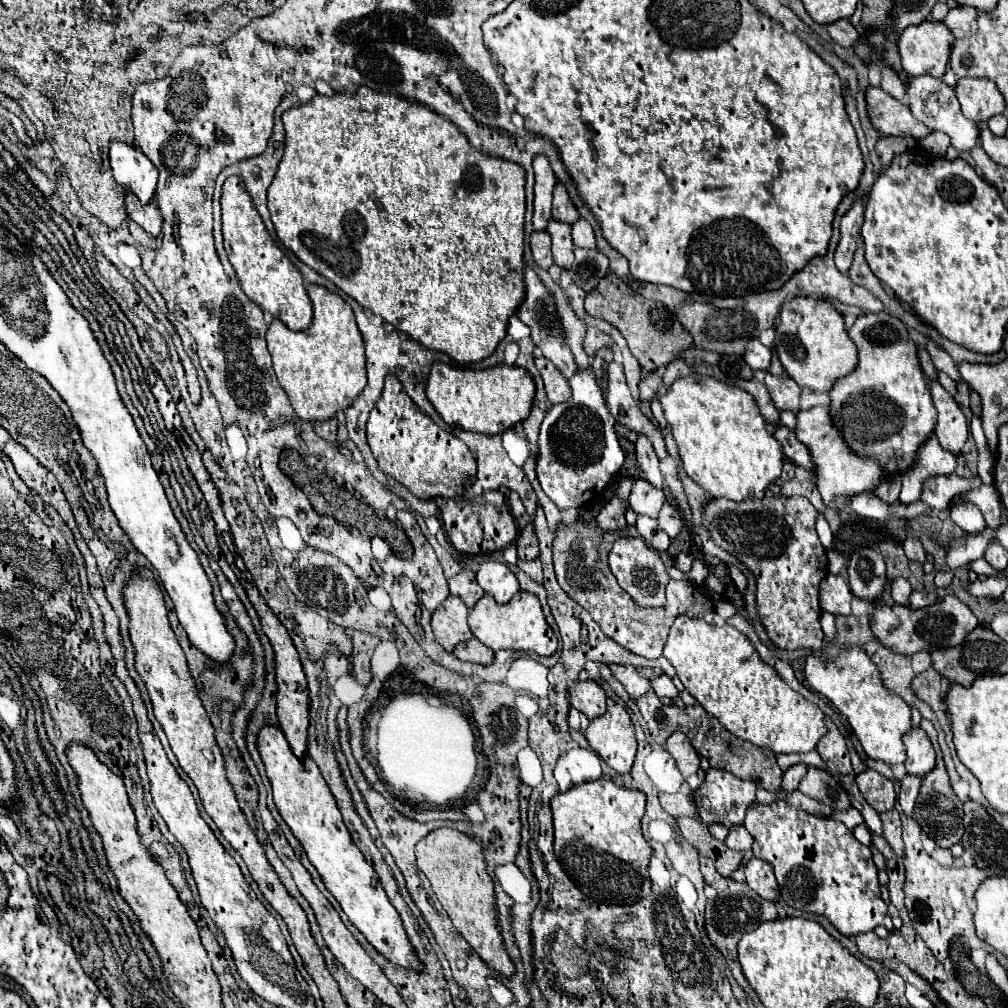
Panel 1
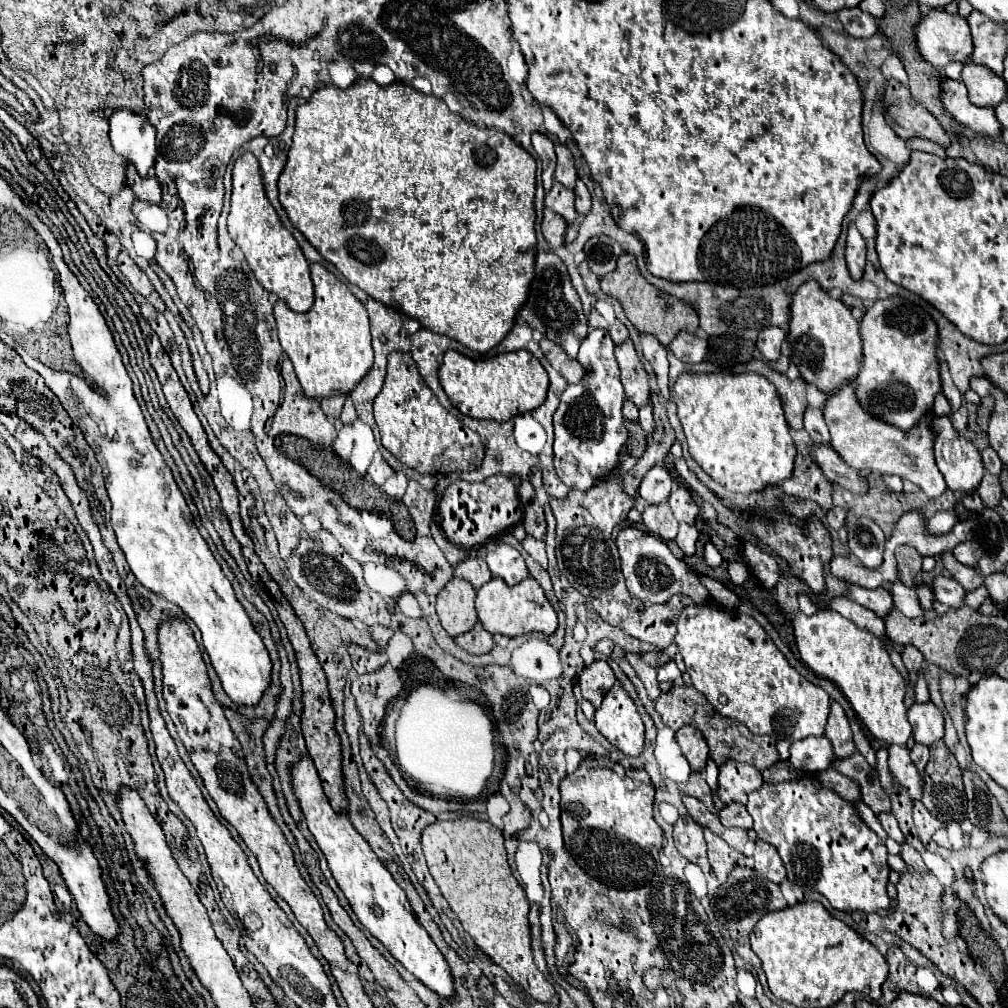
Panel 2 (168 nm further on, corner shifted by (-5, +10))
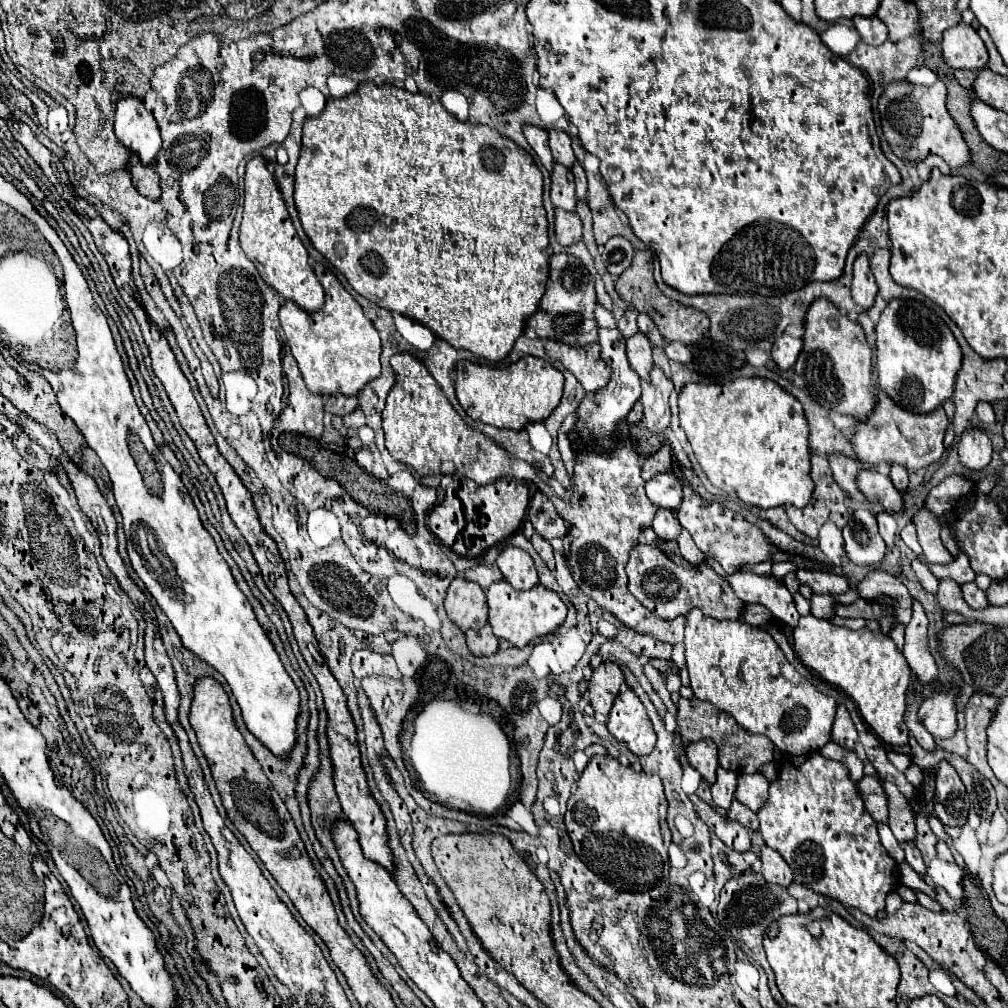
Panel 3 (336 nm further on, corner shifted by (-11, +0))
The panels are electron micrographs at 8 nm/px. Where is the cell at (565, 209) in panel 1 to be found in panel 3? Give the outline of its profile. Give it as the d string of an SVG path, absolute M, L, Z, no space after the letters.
M548 129L548 137L550 137L550 149L552 149L554 159L558 163L564 163L566 167L572 167L576 157L574 157L574 151L570 147L568 133L560 131L560 129Z

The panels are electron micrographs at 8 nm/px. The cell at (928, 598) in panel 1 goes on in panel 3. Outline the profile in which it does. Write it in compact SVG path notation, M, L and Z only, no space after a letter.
M966 583L966 585L962 585L962 593L964 593L966 603L968 603L972 609L984 609L984 607L990 605L986 593L984 593L982 589L978 589L976 583Z

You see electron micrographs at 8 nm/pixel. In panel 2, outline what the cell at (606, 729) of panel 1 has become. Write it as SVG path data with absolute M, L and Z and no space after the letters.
M616 683L594 715L596 729L624 755L638 757L644 747L644 725L630 695Z

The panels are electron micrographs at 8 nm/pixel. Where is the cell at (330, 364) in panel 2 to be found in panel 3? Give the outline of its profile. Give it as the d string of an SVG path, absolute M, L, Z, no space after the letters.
M318 263L316 275L326 293L322 309L308 313L294 301L286 301L280 307L280 323L286 331L288 345L306 381L306 387L312 393L356 395L366 383L380 375L380 335L372 321L366 319L362 307L328 267Z

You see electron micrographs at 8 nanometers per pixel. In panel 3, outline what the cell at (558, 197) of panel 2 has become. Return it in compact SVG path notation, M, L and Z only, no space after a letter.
M554 163L554 169L552 169L552 203L566 211L576 209L574 175L568 167L560 163Z

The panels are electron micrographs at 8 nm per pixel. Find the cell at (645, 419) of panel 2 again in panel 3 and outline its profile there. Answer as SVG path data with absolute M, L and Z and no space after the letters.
M654 365L650 371L650 381L642 381L640 395L640 401L644 405L644 423L652 433L664 433L670 425L670 393L672 381L664 375L658 365Z

